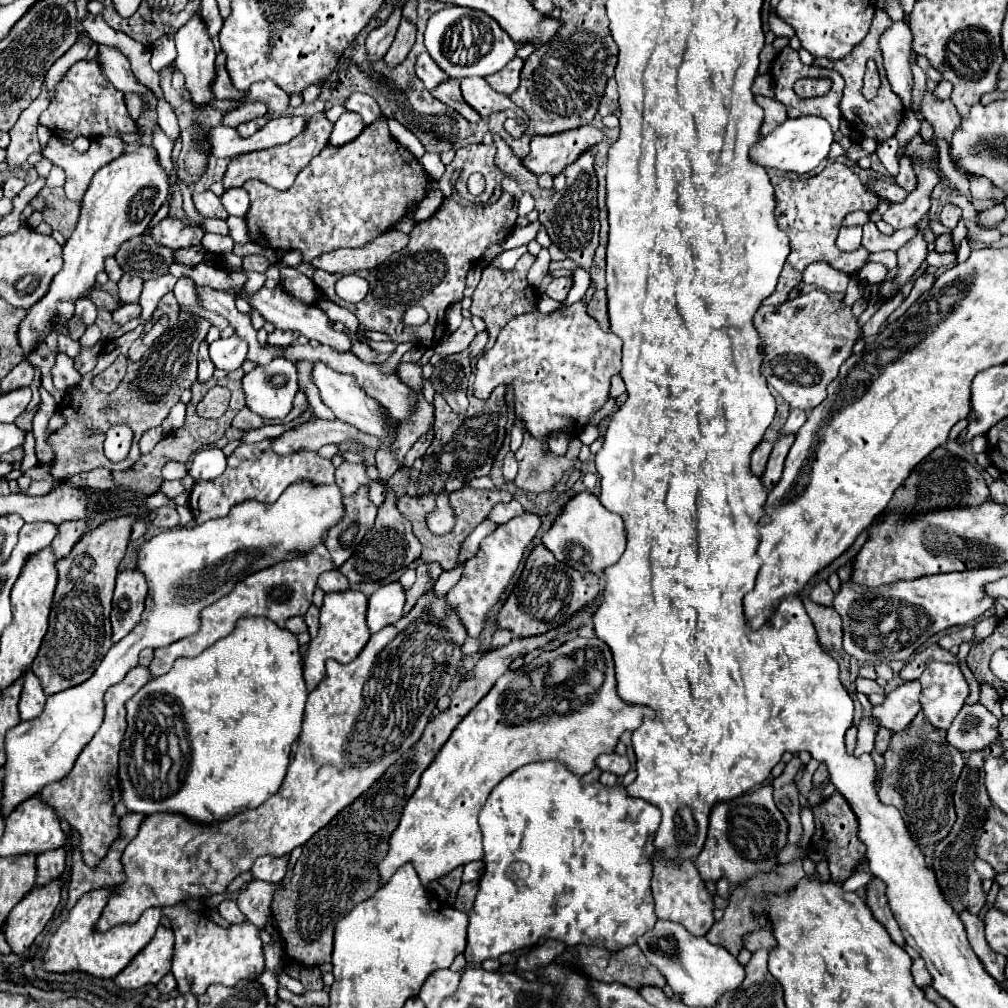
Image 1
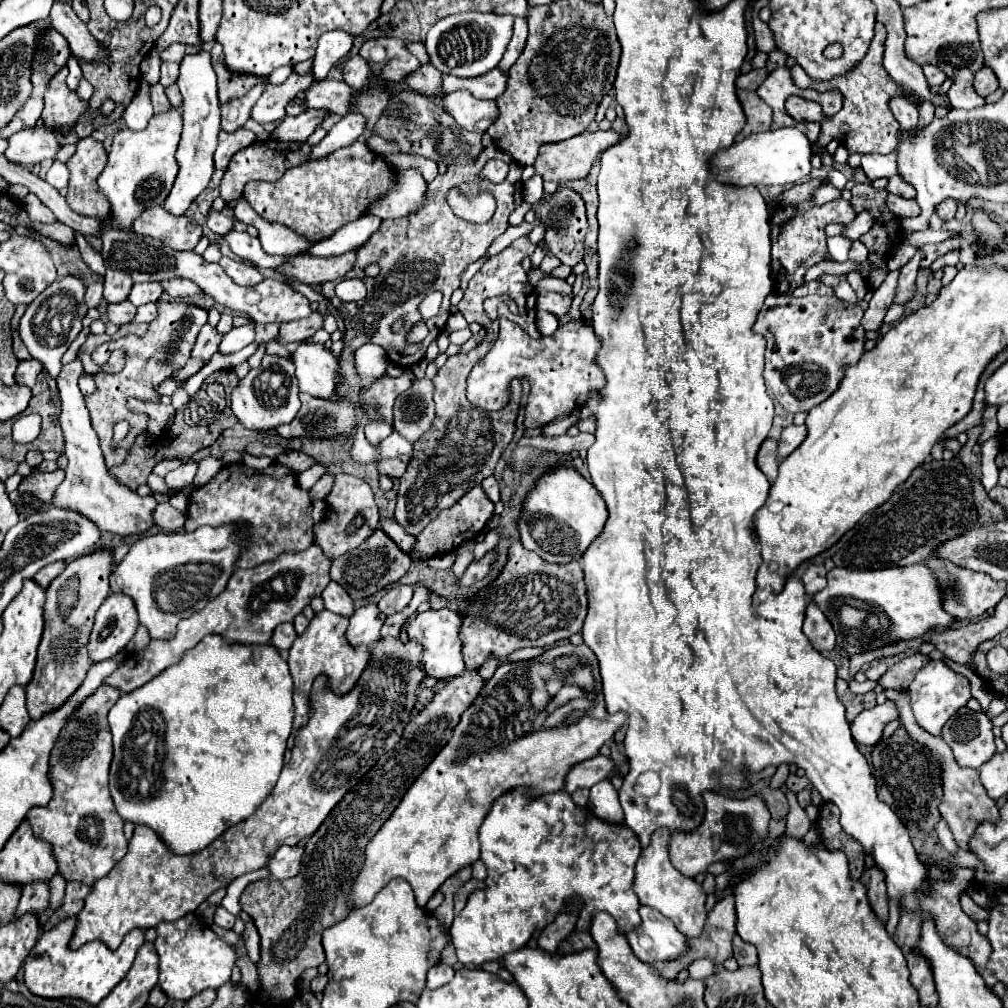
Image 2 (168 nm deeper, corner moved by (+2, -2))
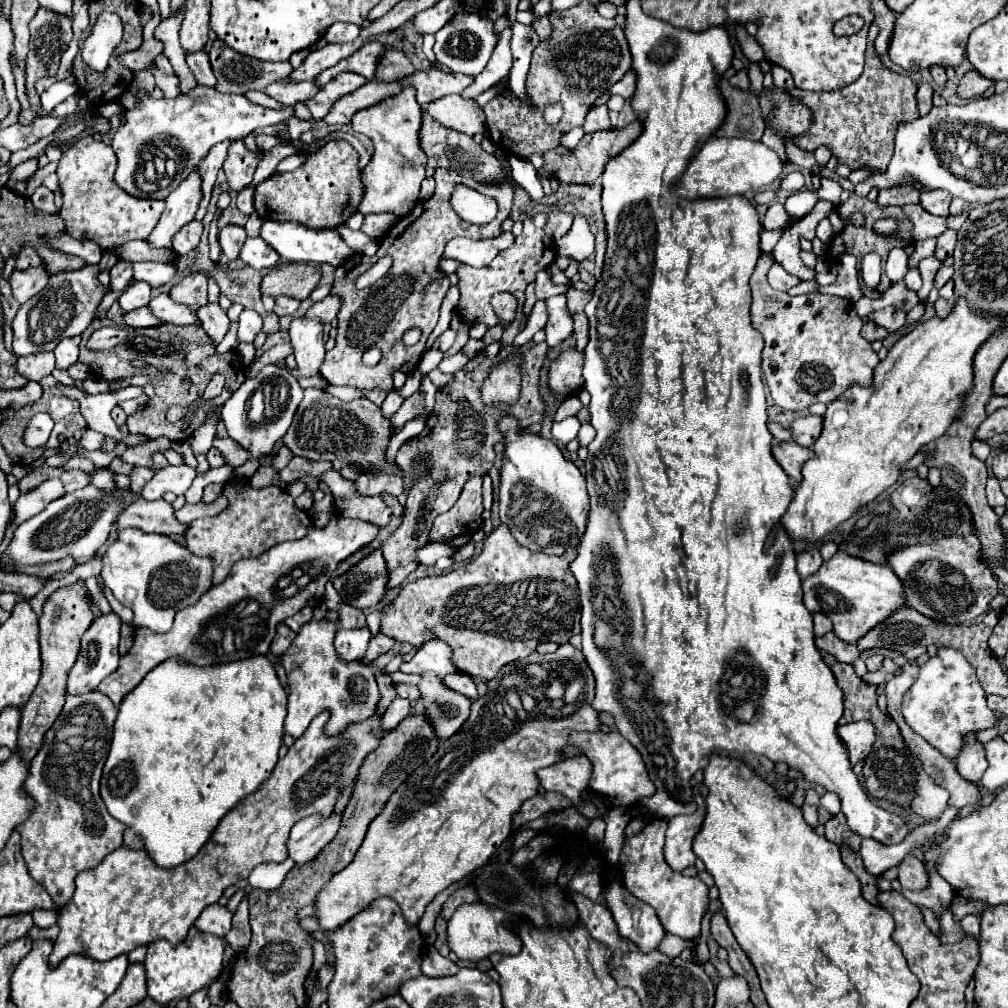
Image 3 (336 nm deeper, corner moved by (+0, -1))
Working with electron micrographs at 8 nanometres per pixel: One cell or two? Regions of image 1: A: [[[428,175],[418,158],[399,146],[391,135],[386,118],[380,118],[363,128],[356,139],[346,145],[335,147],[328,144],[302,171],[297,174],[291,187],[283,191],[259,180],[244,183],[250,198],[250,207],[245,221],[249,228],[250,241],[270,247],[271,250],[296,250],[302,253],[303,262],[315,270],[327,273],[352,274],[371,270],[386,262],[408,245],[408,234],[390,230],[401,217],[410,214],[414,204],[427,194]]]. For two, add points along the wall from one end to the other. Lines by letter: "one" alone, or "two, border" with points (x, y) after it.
A: two, border (389, 230), (378, 234), (361, 246), (335, 248), (315, 256), (308, 262)

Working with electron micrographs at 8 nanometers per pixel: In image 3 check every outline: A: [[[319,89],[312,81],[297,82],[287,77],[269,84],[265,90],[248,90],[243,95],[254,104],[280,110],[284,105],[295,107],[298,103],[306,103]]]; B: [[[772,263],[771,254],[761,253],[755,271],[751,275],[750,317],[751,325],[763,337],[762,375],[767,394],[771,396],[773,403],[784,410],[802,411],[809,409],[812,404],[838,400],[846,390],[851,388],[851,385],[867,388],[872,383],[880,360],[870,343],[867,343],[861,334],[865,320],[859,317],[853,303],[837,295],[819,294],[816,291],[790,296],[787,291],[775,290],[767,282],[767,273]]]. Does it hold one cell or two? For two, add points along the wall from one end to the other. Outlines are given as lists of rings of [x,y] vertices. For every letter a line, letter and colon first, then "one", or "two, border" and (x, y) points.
A: two, border (265, 90), (268, 95), (284, 104)
B: one

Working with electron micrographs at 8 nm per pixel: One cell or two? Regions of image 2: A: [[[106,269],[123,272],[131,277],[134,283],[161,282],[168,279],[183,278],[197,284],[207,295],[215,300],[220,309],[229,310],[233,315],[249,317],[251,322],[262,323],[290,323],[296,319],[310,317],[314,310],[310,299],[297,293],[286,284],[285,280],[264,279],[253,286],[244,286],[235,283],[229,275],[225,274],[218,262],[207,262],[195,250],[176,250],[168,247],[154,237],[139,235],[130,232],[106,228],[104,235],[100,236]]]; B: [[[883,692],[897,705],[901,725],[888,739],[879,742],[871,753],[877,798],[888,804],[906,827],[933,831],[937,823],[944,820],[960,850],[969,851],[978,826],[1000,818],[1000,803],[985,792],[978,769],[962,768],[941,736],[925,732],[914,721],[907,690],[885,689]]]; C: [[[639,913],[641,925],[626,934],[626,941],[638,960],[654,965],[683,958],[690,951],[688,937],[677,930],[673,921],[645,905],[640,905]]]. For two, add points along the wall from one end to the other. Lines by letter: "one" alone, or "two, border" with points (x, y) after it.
A: one
B: two, border (902, 723), (905, 731), (922, 744), (939, 764), (941, 801), (938, 811), (942, 819)
C: one

